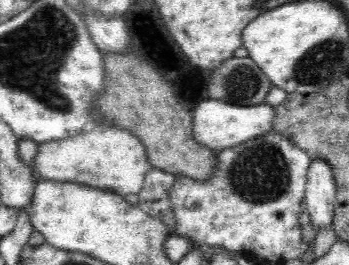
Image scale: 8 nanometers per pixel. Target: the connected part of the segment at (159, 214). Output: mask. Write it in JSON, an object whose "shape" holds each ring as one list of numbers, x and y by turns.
{"shape":[[150,166,145,173,142,189,137,193,137,206,153,219,160,219,175,233,173,209,167,191,175,181,175,174]]}

